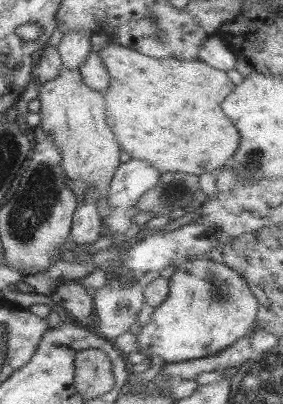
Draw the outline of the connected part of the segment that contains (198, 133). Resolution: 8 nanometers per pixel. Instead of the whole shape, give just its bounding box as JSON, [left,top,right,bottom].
[99,41,239,176]

